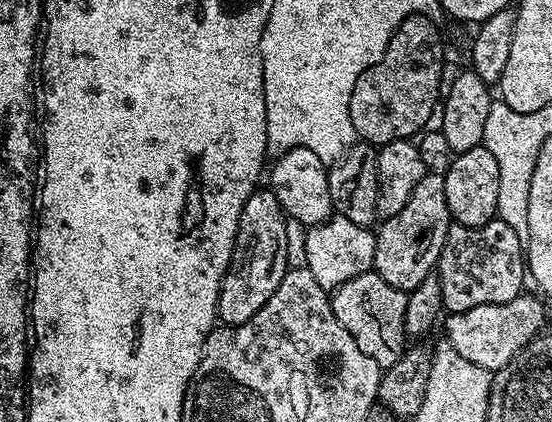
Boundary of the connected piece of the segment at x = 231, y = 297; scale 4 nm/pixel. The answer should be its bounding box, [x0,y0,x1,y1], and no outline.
[216,187,289,324]

